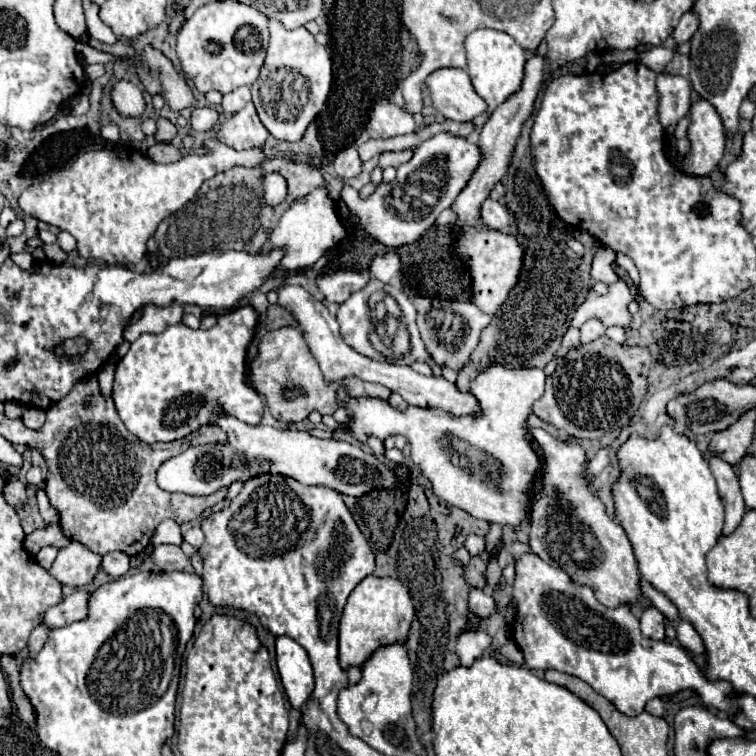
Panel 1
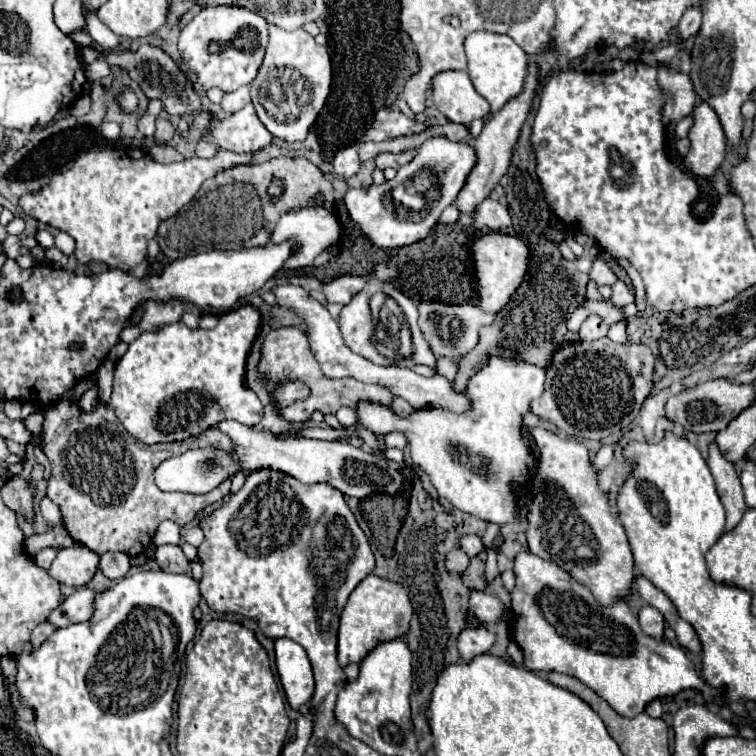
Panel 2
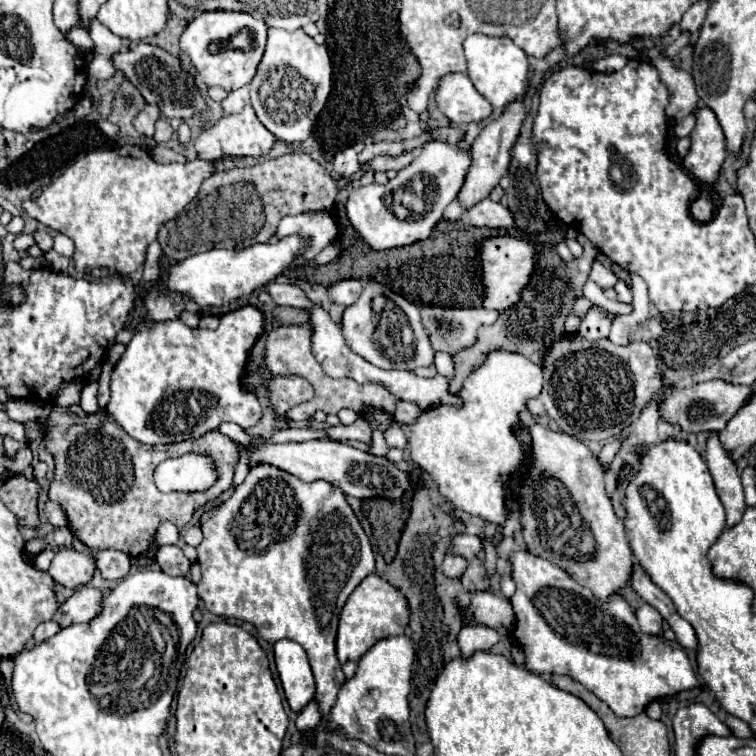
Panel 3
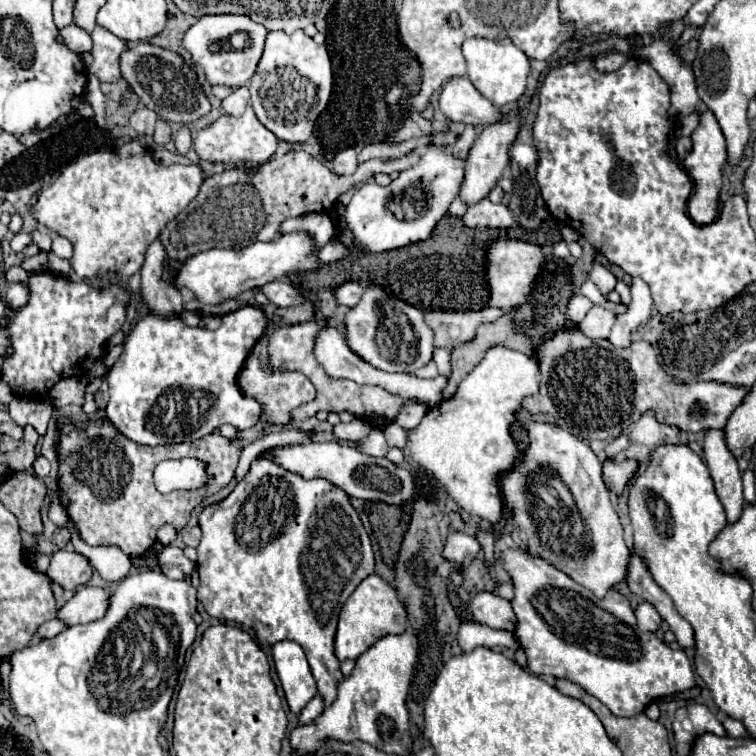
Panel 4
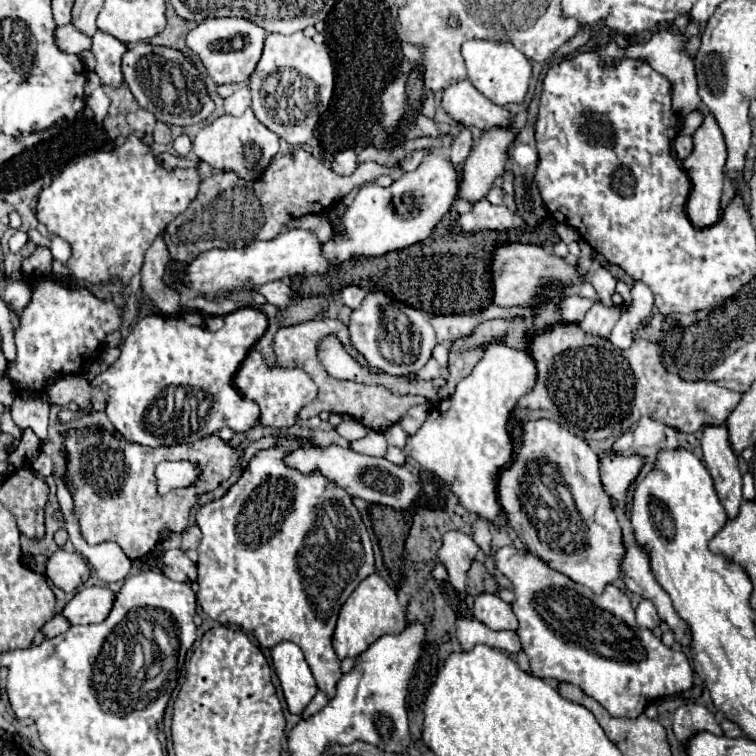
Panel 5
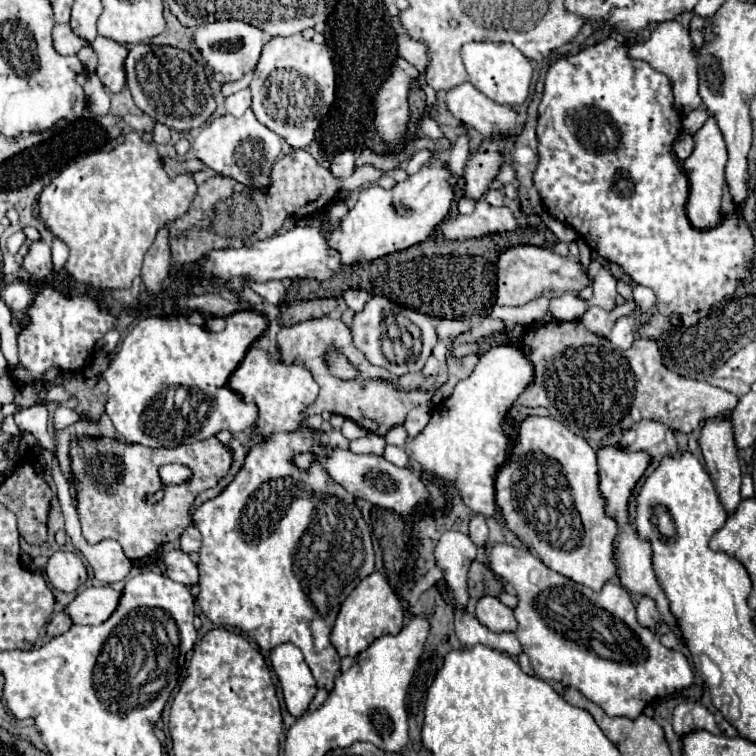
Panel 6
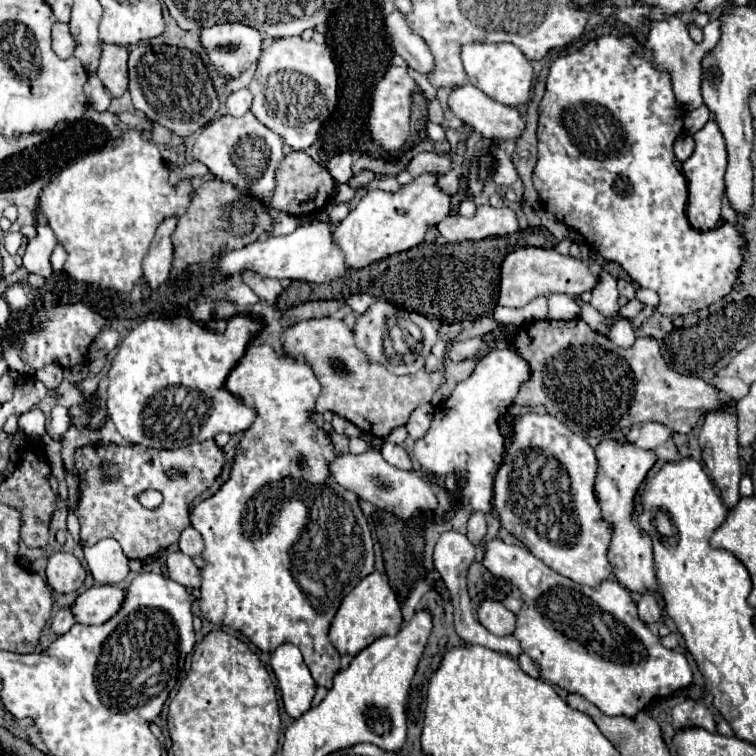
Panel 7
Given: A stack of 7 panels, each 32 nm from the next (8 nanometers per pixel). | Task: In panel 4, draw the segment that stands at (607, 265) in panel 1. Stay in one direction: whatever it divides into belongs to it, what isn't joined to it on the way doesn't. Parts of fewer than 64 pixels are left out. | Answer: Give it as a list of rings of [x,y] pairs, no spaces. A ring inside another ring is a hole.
[[[594,264],[594,268],[592,268],[588,278],[598,286],[598,290],[604,296],[608,296],[614,290],[614,286],[616,286],[616,276],[608,268],[604,268],[602,264]]]

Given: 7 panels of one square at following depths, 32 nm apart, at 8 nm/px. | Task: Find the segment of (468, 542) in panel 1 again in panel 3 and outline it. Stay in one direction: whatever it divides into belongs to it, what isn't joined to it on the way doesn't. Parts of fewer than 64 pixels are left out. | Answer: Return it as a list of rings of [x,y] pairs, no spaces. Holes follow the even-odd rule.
[[[456,534],[452,536],[452,542],[450,542],[450,548],[448,548],[448,554],[454,554],[454,556],[462,556],[466,558],[468,562],[482,550],[482,542],[478,536],[468,536],[468,534]]]

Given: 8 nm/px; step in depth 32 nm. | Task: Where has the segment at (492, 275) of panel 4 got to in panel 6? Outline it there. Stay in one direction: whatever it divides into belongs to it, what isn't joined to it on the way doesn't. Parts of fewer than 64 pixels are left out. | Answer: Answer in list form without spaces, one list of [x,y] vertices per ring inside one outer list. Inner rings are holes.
[[[514,246],[498,258],[498,298],[500,306],[524,306],[530,300],[552,292],[580,292],[592,284],[588,270],[572,258],[564,258],[540,246]]]

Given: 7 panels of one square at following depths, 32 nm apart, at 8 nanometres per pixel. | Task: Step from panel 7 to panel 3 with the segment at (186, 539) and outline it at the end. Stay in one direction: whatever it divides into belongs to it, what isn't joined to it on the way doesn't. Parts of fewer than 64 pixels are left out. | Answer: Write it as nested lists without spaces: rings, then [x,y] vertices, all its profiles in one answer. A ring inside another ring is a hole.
[[[190,526],[184,530],[182,534],[182,540],[188,544],[188,546],[198,546],[202,542],[202,530],[198,526]]]

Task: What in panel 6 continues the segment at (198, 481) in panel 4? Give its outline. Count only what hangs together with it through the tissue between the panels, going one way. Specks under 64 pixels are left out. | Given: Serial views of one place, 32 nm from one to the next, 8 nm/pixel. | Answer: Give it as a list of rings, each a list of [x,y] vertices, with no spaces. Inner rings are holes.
[[[168,464],[160,468],[160,476],[164,480],[164,484],[178,484],[190,478],[190,470],[186,466],[180,464]]]

